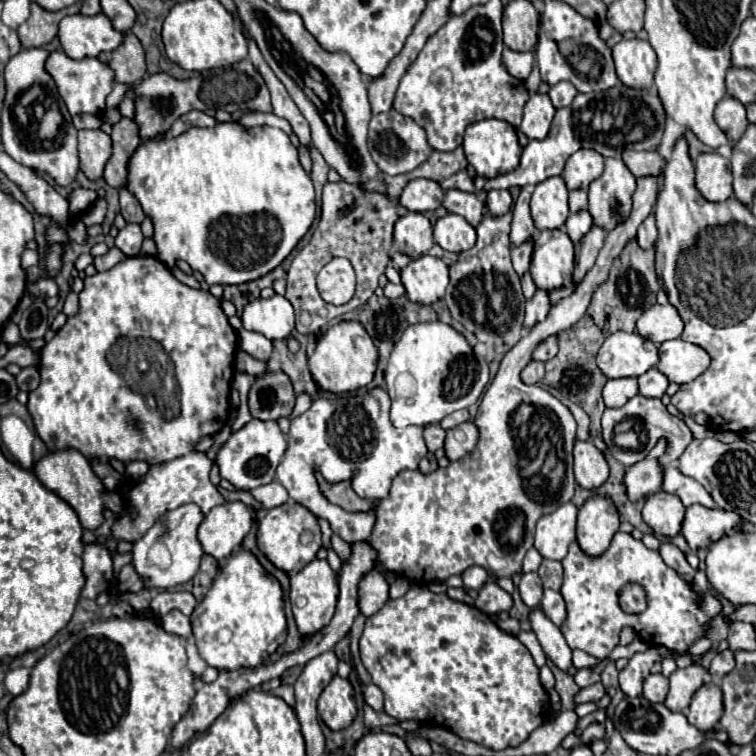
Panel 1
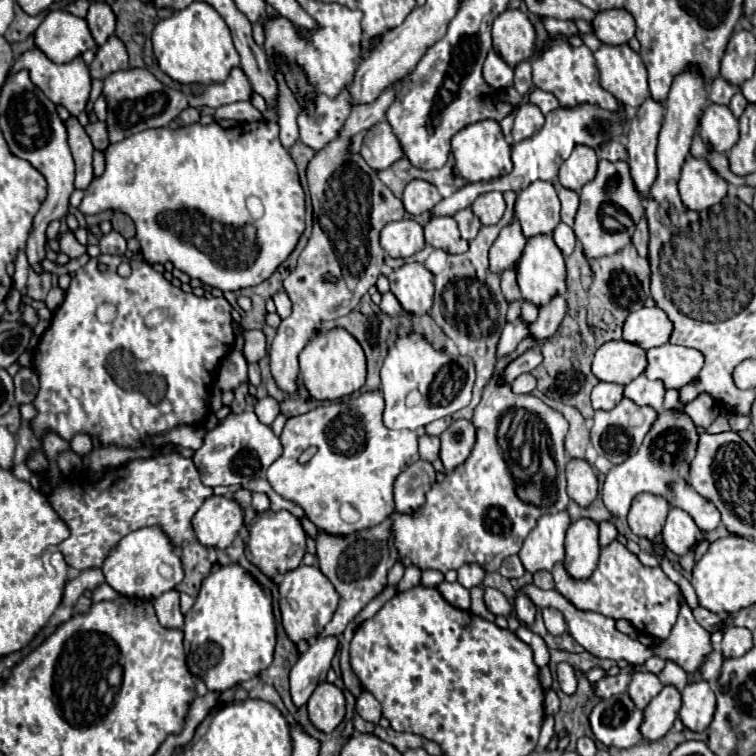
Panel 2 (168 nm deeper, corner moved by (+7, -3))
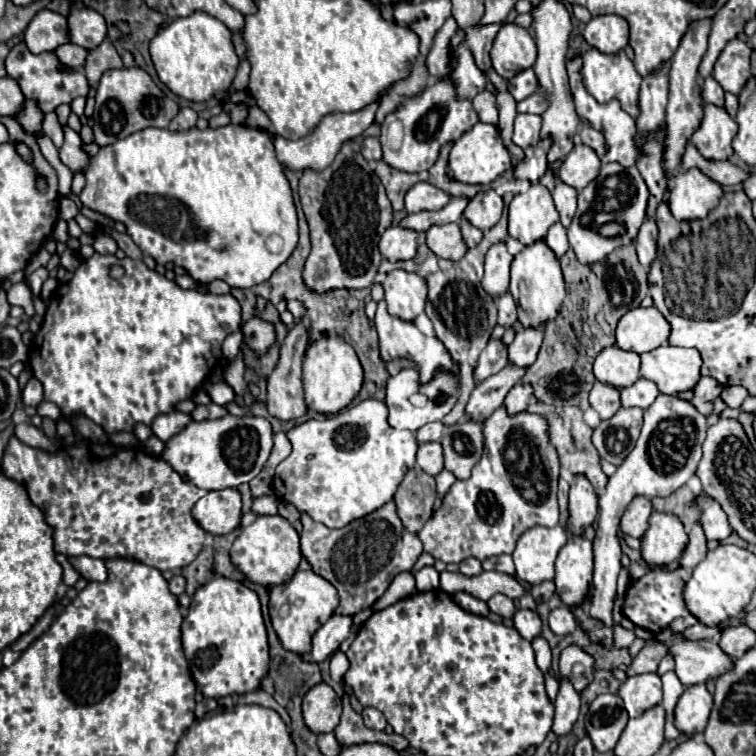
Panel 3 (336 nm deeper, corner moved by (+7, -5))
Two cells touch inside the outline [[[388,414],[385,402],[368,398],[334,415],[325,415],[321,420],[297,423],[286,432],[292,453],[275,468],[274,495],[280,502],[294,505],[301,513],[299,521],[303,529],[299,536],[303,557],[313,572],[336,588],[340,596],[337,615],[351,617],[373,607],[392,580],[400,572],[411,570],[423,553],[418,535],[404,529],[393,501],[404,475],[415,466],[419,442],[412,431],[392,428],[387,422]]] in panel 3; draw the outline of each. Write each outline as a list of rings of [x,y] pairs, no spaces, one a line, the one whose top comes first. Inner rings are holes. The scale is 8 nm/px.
[[[375,398],[361,399],[356,405],[349,405],[334,415],[325,415],[326,418],[321,420],[306,420],[288,429],[286,436],[292,444],[292,453],[275,468],[272,480],[275,497],[332,529],[344,528],[392,502],[404,475],[415,466],[419,442],[412,431],[392,428],[387,422],[388,414],[385,402]]]
[[[394,501],[340,529],[327,528],[306,513],[301,513],[299,521],[303,526],[299,534],[303,557],[312,566],[312,571],[328,580],[340,596],[340,605],[335,610],[337,615],[351,617],[373,607],[386,593],[392,580],[400,572],[411,570],[423,553],[418,535],[404,529]]]

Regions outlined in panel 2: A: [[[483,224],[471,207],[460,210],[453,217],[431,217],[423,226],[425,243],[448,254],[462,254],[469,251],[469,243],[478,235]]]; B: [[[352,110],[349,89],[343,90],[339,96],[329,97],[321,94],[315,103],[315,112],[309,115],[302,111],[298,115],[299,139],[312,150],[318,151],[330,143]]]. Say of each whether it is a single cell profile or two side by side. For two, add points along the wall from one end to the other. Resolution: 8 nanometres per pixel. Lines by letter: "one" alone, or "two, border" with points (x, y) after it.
A: two, border (453, 216), (459, 235), (469, 242)
B: one

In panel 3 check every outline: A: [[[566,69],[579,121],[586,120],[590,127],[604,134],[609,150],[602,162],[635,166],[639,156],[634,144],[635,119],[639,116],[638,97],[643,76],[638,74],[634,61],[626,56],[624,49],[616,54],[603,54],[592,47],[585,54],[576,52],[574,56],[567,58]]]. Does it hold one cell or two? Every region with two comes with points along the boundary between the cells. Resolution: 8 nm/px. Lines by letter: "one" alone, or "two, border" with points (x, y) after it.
A: two, border (583, 54), (581, 56), (580, 77), (584, 87), (600, 103), (616, 101), (634, 119)

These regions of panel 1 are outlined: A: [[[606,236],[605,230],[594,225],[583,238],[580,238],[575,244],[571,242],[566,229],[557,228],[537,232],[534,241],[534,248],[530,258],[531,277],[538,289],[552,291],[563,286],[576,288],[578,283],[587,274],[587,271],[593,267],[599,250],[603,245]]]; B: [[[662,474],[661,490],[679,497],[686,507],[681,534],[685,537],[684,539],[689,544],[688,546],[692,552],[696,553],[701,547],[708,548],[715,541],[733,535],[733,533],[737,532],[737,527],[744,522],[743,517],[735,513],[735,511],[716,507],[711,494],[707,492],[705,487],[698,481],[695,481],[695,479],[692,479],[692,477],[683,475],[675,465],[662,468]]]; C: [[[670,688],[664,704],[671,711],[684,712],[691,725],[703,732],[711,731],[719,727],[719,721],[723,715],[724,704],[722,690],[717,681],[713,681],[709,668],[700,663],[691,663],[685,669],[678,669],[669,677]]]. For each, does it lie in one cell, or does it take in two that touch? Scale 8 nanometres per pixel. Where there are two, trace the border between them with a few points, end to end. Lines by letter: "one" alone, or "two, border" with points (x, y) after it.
A: two, border (574, 244), (573, 265), (571, 286)
B: two, border (686, 507), (696, 503), (715, 507)
C: two, border (712, 681), (706, 682), (692, 696), (684, 711)

